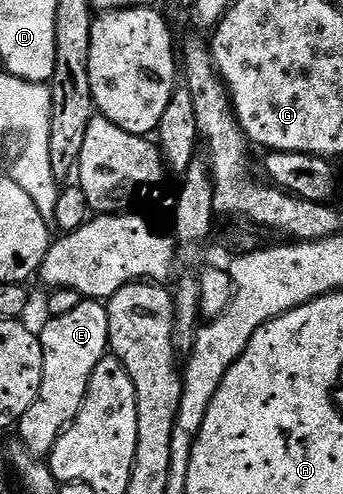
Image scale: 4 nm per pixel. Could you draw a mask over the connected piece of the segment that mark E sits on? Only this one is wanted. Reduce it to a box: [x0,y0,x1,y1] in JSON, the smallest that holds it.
[17,298,109,458]

